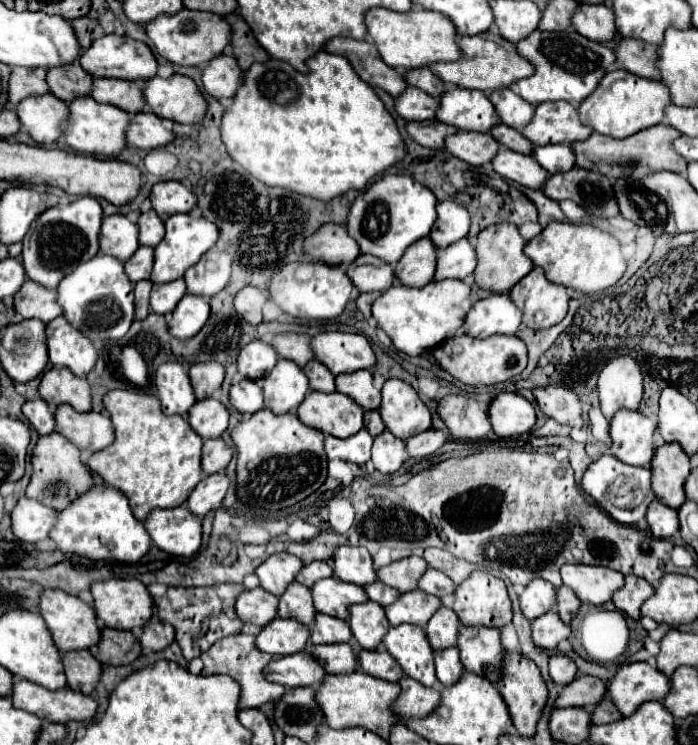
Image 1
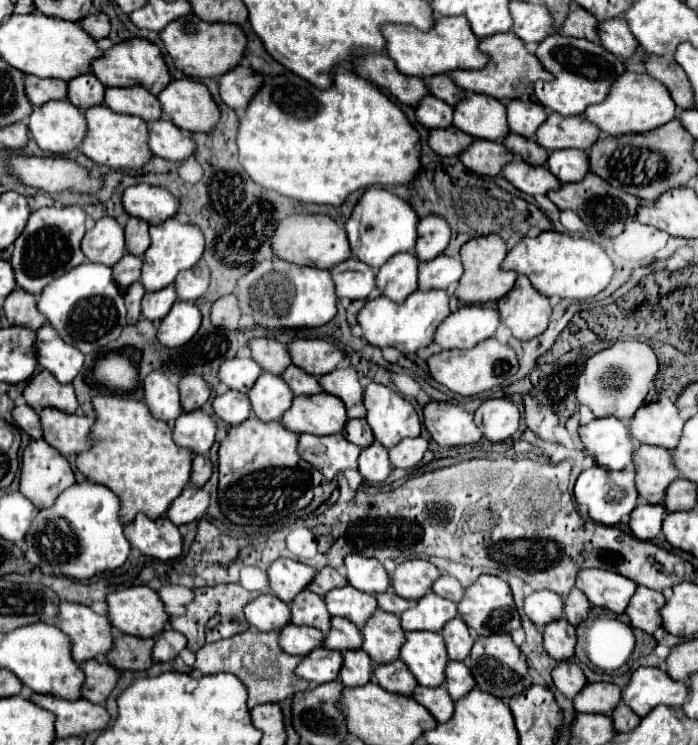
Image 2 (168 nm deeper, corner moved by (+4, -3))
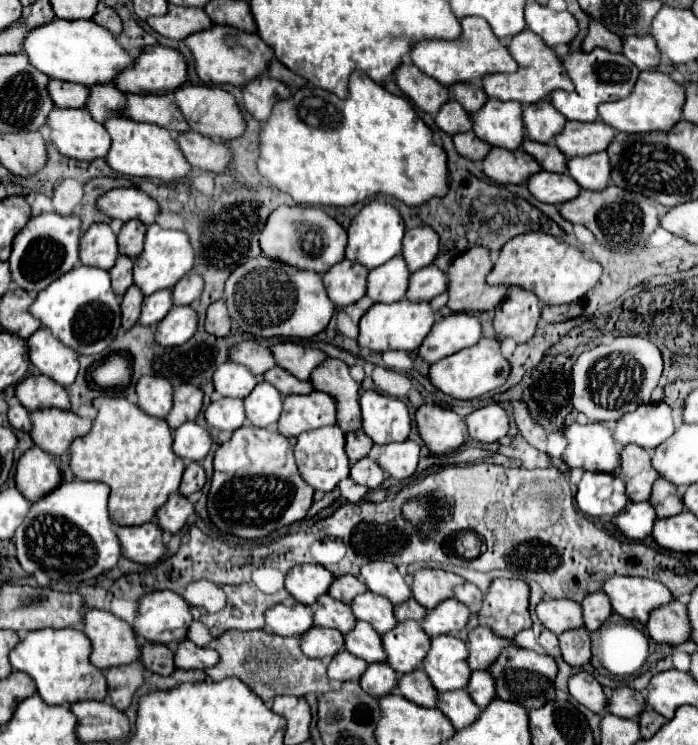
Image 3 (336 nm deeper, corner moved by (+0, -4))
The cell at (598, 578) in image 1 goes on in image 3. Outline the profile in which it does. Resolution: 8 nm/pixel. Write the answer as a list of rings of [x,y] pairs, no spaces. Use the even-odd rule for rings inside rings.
[[[611,576],[605,580],[603,590],[617,614],[627,620],[639,620],[641,624],[647,624],[649,614],[655,608],[665,606],[673,600],[669,588],[651,578]]]

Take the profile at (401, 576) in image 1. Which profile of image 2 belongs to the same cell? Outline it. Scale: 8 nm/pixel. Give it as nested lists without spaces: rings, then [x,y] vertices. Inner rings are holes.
[[[409,559],[397,565],[397,569],[391,573],[391,587],[405,599],[419,599],[429,591],[433,579],[439,575],[441,573],[433,563],[423,559]]]

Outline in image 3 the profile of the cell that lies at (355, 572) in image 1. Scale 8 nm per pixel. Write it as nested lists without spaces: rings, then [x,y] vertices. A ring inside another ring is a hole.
[[[375,560],[361,568],[361,578],[369,586],[371,592],[389,598],[393,604],[403,604],[411,598],[411,586],[399,574],[393,562]]]

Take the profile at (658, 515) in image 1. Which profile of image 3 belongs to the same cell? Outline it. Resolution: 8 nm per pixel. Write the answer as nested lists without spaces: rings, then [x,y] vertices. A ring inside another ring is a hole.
[[[629,502],[623,512],[613,516],[615,528],[631,540],[643,540],[651,534],[655,512],[649,502]]]

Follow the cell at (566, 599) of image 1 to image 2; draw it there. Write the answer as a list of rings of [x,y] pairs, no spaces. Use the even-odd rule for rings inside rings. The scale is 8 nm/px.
[[[571,589],[569,597],[565,599],[565,607],[563,607],[563,613],[565,613],[565,619],[571,623],[571,625],[579,625],[581,621],[587,619],[587,613],[589,613],[589,601],[585,599],[585,595],[577,589]]]

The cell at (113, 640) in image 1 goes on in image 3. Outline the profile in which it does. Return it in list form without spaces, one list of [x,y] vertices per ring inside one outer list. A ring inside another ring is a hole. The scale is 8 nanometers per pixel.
[[[147,642],[141,646],[141,660],[147,670],[169,676],[175,672],[175,662],[173,662],[173,650],[165,644],[153,644]]]

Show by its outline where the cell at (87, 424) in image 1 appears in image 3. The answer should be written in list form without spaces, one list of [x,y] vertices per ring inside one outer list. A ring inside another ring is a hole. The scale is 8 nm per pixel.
[[[35,410],[29,412],[31,438],[35,446],[53,456],[63,456],[77,436],[85,436],[93,422],[79,418],[71,410]]]

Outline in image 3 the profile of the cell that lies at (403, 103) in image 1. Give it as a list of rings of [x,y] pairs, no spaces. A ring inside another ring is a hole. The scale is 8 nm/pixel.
[[[457,100],[447,102],[439,114],[435,116],[437,126],[447,132],[447,134],[459,134],[459,132],[469,132],[473,128],[471,116],[463,110],[463,106]]]

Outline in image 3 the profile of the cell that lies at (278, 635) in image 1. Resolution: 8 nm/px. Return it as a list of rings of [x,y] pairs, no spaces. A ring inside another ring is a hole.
[[[311,628],[301,636],[301,650],[309,658],[333,658],[345,648],[345,636],[333,628]]]

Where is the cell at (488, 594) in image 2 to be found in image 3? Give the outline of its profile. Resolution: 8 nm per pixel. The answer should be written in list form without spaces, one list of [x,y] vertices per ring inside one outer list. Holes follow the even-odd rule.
[[[497,578],[493,580],[489,592],[485,594],[483,606],[479,610],[479,618],[483,626],[489,626],[501,638],[513,638],[525,628],[531,628],[529,614],[529,584],[519,578]]]

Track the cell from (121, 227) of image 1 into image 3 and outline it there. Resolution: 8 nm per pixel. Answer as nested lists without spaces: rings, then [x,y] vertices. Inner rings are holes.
[[[93,224],[79,242],[79,258],[85,266],[109,270],[119,258],[117,236],[109,224]]]

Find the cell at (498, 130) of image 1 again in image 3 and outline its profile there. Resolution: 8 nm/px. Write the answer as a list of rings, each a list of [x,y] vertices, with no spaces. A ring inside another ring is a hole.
[[[525,138],[523,148],[527,154],[537,158],[537,162],[541,164],[543,170],[557,172],[557,174],[567,172],[567,156],[555,144],[541,144],[531,138]]]

